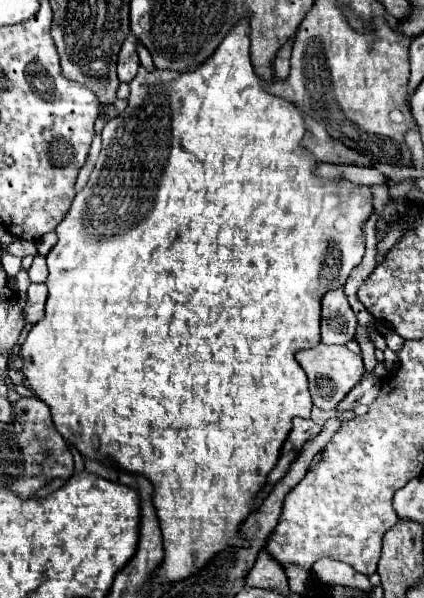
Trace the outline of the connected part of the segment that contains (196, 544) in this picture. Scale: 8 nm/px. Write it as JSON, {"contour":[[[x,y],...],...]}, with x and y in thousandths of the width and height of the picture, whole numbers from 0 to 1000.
{"contour":[[[583,27],[540,50],[512,84],[479,107],[441,117],[436,124],[389,124],[375,114],[351,120],[337,110],[328,114],[318,134],[304,140],[304,177],[248,207],[238,221],[243,247],[224,281],[200,314],[177,324],[158,361],[130,385],[139,401],[111,425],[116,495],[106,532],[68,552],[50,579],[64,645],[120,682],[139,726],[172,739],[200,766],[229,769],[233,763],[257,759],[281,779],[290,779],[290,786],[337,793],[361,806],[361,839],[389,913],[389,933],[370,970],[413,973],[432,963],[450,963],[450,957],[479,950],[507,923],[521,923],[545,910],[564,910],[564,876],[587,863],[597,833],[625,809],[639,783],[653,776],[663,742],[686,719],[686,702],[696,696],[729,699],[733,692],[724,629],[700,609],[696,589],[752,575],[757,498],[771,485],[814,475],[861,421],[856,378],[880,358],[875,311],[828,308],[818,298],[776,301],[748,291],[752,271],[710,244],[719,227],[715,187],[682,167],[634,157],[625,144],[644,137],[653,137],[649,127],[639,137],[611,130],[587,104]]]}

